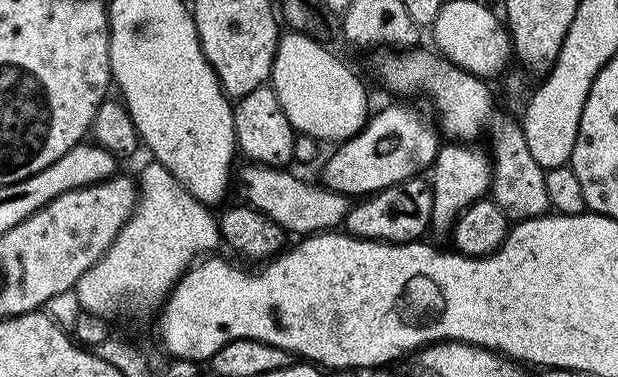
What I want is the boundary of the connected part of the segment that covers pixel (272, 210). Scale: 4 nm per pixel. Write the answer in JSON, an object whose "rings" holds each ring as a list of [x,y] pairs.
{"rings":[[[253,163],[243,164],[243,169],[239,168],[236,173],[236,185],[242,188],[245,204],[251,205],[256,211],[260,211],[270,221],[275,221],[287,234],[313,235],[316,233],[329,233],[337,230],[345,222],[346,213],[350,210],[351,198],[344,196],[326,188],[321,183],[313,185],[310,181],[305,181],[302,177],[297,177],[294,173],[286,173],[285,168],[274,169],[271,165],[256,165]]]}

